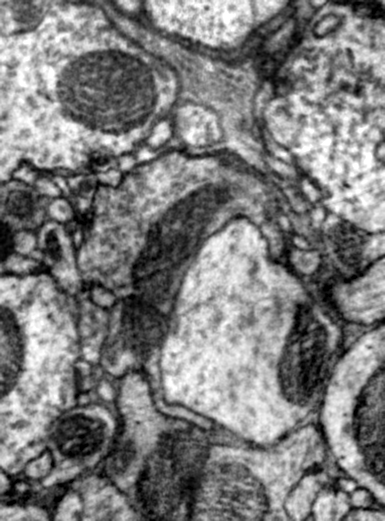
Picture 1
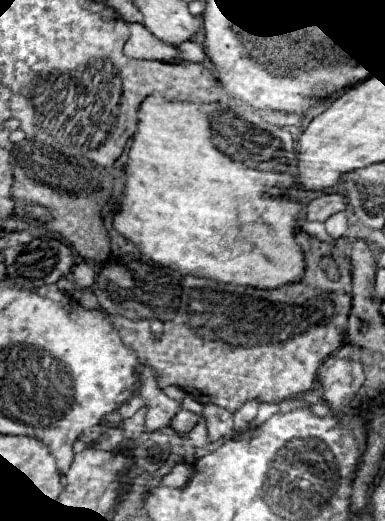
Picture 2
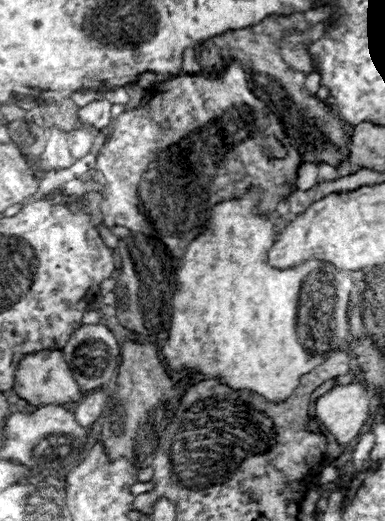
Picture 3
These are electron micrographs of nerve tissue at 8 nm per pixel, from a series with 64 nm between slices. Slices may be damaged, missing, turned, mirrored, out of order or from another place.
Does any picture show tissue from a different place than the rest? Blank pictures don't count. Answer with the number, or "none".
none

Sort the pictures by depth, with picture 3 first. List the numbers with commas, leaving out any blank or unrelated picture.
3, 2, 1

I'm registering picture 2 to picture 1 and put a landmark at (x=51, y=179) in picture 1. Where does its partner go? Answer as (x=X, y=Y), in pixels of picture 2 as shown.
(x=197, y=448)

